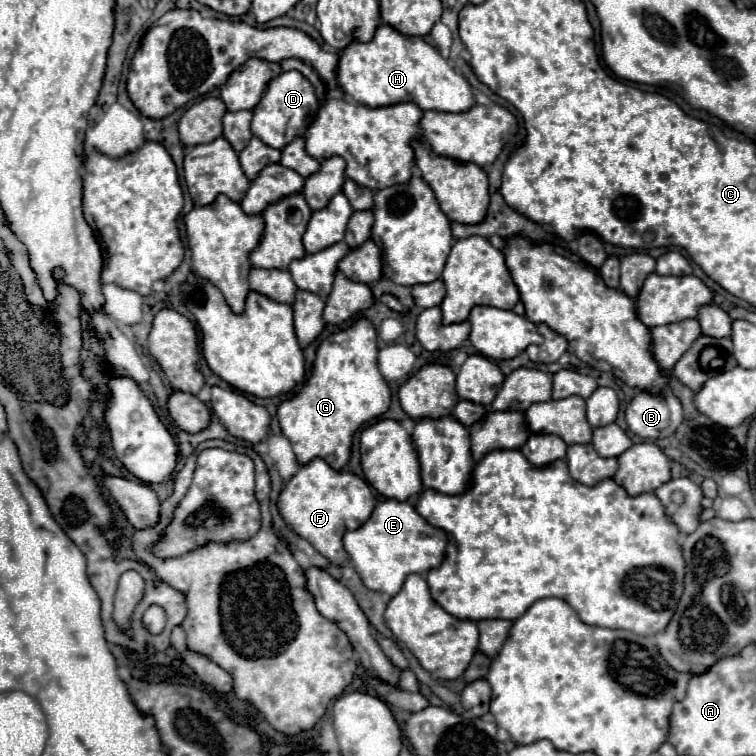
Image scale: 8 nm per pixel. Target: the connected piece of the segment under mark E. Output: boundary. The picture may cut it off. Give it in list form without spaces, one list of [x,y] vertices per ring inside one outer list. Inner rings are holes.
[[[398,500],[376,504],[372,516],[360,528],[346,532],[342,542],[362,582],[370,590],[378,590],[388,596],[394,596],[402,588],[408,574],[426,574],[428,570],[438,568],[446,550],[446,534],[432,528],[410,502]]]

